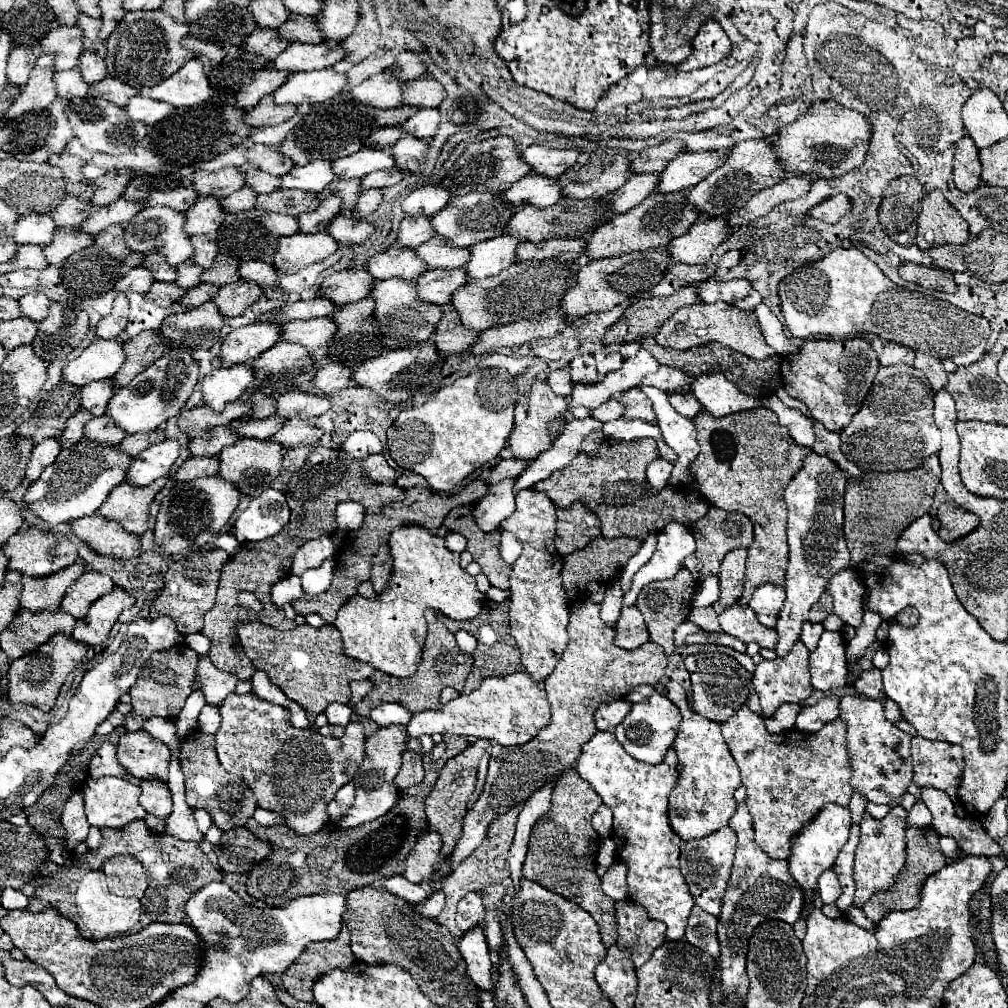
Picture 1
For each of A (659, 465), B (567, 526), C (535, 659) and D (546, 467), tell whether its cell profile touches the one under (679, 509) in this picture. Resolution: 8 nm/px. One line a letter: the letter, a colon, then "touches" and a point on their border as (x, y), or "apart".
A: touches (649, 484)
B: touches (587, 509)
C: touches (545, 495)
D: touches (557, 470)

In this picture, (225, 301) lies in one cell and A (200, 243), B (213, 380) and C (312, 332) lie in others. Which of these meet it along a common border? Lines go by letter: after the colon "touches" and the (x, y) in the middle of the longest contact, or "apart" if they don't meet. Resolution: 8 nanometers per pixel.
A: apart
B: apart
C: apart

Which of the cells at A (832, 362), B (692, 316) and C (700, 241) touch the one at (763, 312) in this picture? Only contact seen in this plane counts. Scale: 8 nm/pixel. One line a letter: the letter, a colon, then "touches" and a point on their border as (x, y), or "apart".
A: touches (791, 354)
B: touches (762, 333)
C: apart

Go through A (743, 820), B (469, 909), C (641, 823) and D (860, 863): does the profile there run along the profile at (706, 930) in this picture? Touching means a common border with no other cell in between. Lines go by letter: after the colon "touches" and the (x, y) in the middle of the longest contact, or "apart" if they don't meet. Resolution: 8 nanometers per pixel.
A: touches (717, 936)
B: apart
C: touches (687, 921)
D: apart

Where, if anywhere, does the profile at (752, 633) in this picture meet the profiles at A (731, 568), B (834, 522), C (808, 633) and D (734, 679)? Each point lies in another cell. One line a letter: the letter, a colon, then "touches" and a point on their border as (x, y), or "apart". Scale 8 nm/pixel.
A: touches (728, 607)
B: touches (777, 638)
C: apart
D: apart

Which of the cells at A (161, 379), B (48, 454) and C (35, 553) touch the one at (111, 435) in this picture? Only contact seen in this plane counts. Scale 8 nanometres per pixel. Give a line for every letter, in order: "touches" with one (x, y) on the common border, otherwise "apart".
A: touches (115, 424)
B: apart
C: apart

